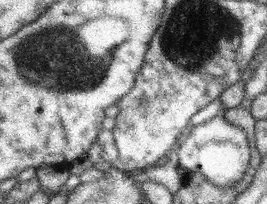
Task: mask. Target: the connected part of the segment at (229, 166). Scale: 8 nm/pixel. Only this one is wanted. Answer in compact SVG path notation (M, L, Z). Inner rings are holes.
M218 113L216 117L212 117L201 126L194 126L187 130L179 141L176 152L179 167L186 168L192 173L196 171L212 185L220 187L230 187L246 177L251 159L246 133L240 127L228 123L223 113Z

